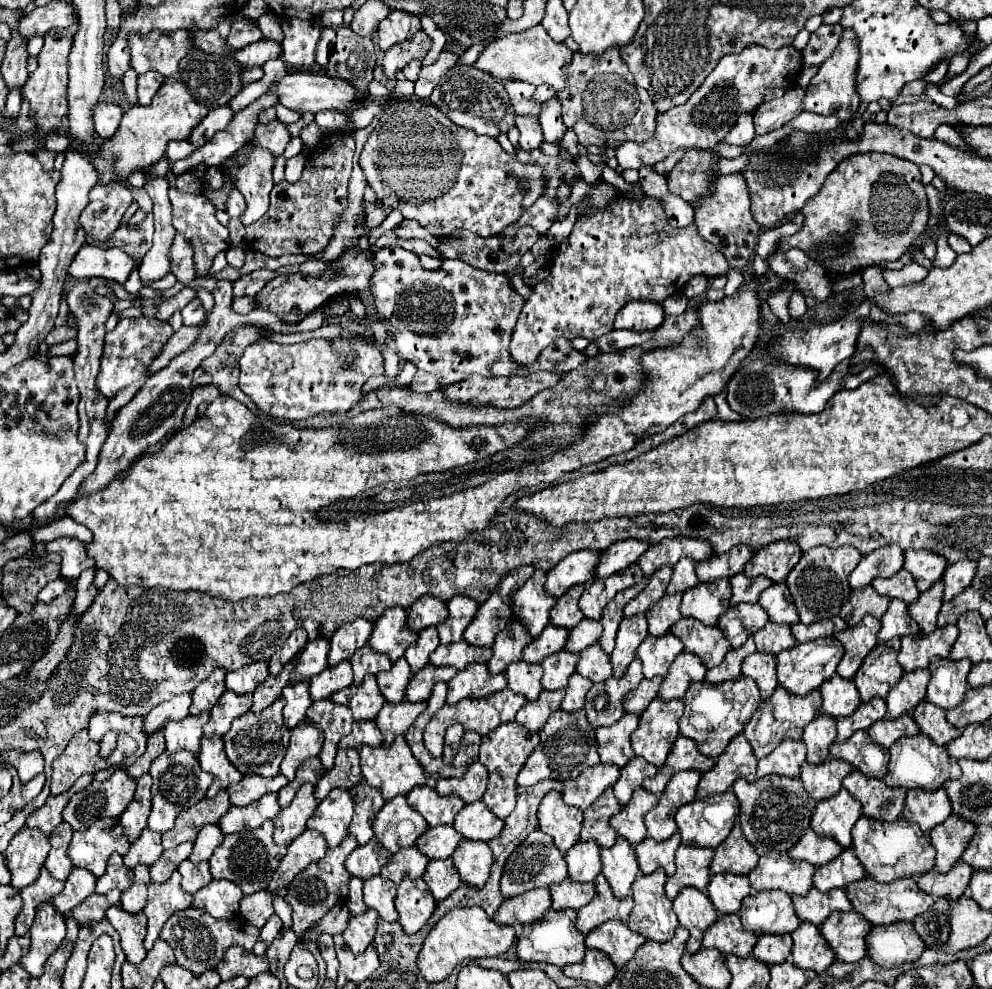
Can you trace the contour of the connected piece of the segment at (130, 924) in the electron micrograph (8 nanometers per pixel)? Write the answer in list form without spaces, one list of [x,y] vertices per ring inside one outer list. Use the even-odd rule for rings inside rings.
[[[110,906],[106,910],[106,918],[114,926],[114,930],[122,938],[122,950],[126,958],[134,964],[142,962],[146,958],[144,950],[144,936],[146,936],[146,916],[142,912],[128,914],[120,906]]]

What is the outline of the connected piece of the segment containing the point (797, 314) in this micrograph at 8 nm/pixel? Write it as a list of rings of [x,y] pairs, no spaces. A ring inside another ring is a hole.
[[[796,290],[796,292],[792,294],[792,298],[790,298],[790,306],[788,306],[788,312],[790,312],[792,320],[800,320],[800,318],[804,316],[804,312],[806,312],[804,296],[802,296],[798,290]]]

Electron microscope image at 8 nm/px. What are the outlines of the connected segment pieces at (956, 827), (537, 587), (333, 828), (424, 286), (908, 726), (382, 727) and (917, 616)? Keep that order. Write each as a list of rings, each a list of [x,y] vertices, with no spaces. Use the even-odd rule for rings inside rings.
[[[954,814],[942,826],[936,826],[934,834],[930,834],[930,842],[936,848],[936,868],[934,870],[948,872],[960,860],[974,832],[976,832],[974,824]]]
[[[534,570],[532,578],[514,592],[512,610],[516,618],[526,626],[526,630],[536,638],[548,624],[550,608],[556,604],[556,598],[544,590],[546,572]]]
[[[334,788],[328,798],[324,798],[314,816],[308,822],[310,830],[322,832],[328,842],[328,848],[336,848],[342,838],[348,834],[348,824],[352,818],[352,796],[346,788]]]
[[[398,246],[382,248],[378,250],[378,258],[376,258],[372,296],[374,296],[378,318],[380,320],[384,318],[388,322],[388,330],[394,338],[398,356],[406,362],[412,362],[416,368],[434,374],[438,378],[440,390],[448,388],[450,384],[462,382],[472,374],[480,374],[484,378],[516,376],[520,364],[512,360],[508,346],[512,340],[516,320],[522,312],[524,300],[510,286],[506,274],[486,274],[484,270],[474,270],[472,266],[466,266],[466,262],[458,262],[458,260],[444,260],[440,270],[424,270],[416,254],[402,250]],[[462,322],[470,324],[466,326],[468,336],[464,336]]]
[[[902,714],[900,718],[884,718],[884,720],[874,722],[874,726],[870,726],[868,734],[876,744],[890,748],[898,738],[916,736],[916,734],[920,734],[920,730],[910,714]]]
[[[402,700],[400,704],[384,704],[380,714],[376,716],[376,726],[384,736],[384,746],[388,746],[396,736],[404,734],[424,708],[424,702],[412,704],[408,700]]]
[[[936,582],[930,590],[922,592],[920,598],[908,606],[910,616],[918,622],[922,634],[932,634],[936,630],[936,616],[942,606],[944,582]]]

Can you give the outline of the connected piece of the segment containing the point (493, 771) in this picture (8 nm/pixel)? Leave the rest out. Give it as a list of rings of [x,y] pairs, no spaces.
[[[508,722],[508,724],[502,724],[498,726],[494,732],[482,736],[482,744],[480,744],[480,762],[486,766],[488,770],[488,788],[486,788],[486,794],[482,798],[482,802],[500,818],[504,820],[512,810],[514,810],[514,804],[516,804],[516,776],[520,772],[520,768],[526,764],[526,758],[532,754],[532,750],[538,746],[540,742],[540,736],[536,732],[530,732],[526,730],[522,724],[518,722]]]

